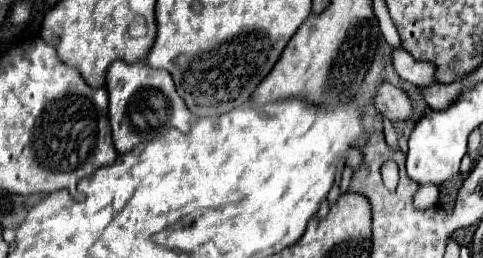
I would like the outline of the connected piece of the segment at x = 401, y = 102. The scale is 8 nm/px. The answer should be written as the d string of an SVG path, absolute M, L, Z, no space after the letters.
M391 83L377 85L373 103L375 103L377 113L381 113L383 117L387 117L391 121L411 117L411 101L409 101L409 97L399 87L395 87Z

